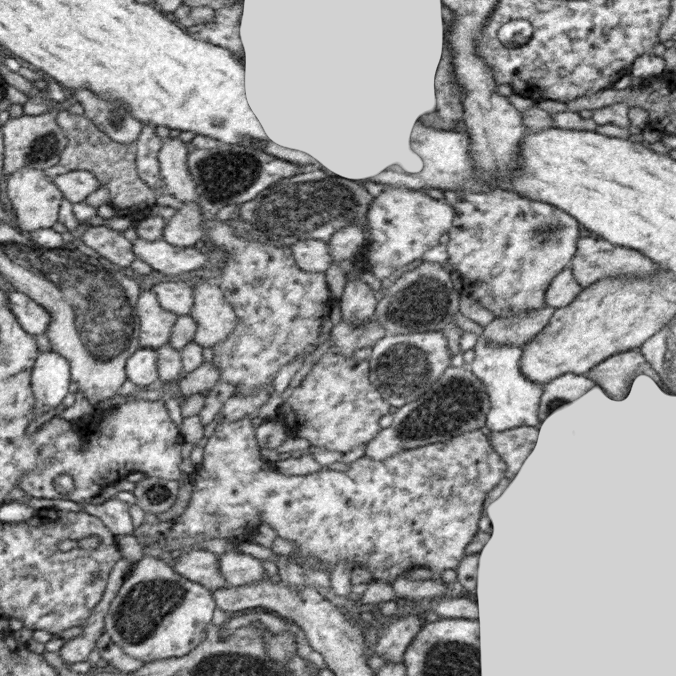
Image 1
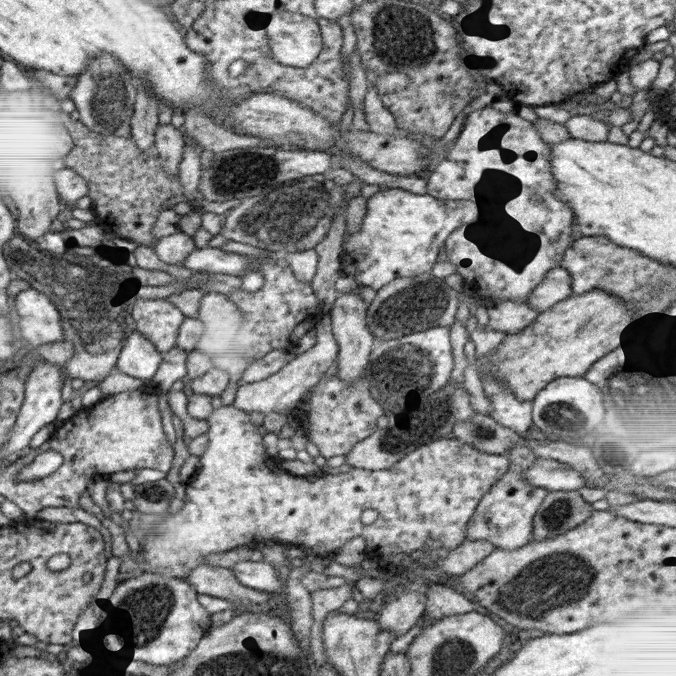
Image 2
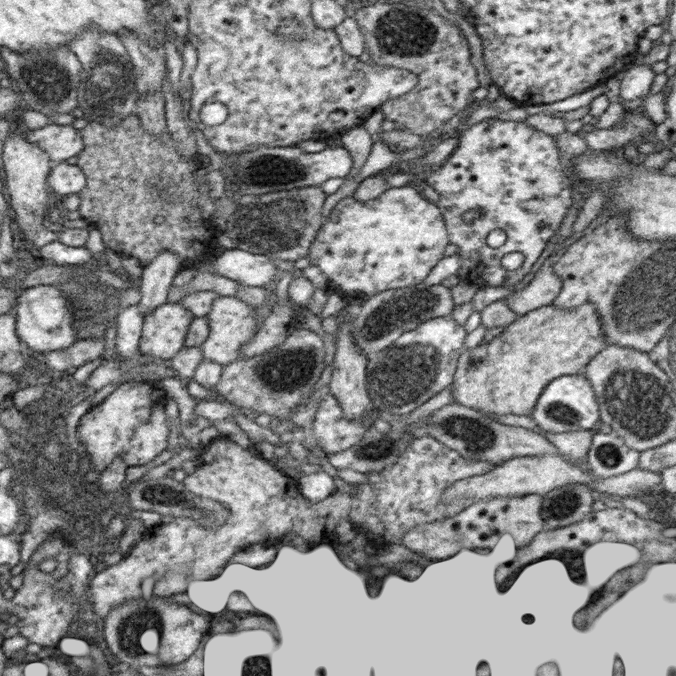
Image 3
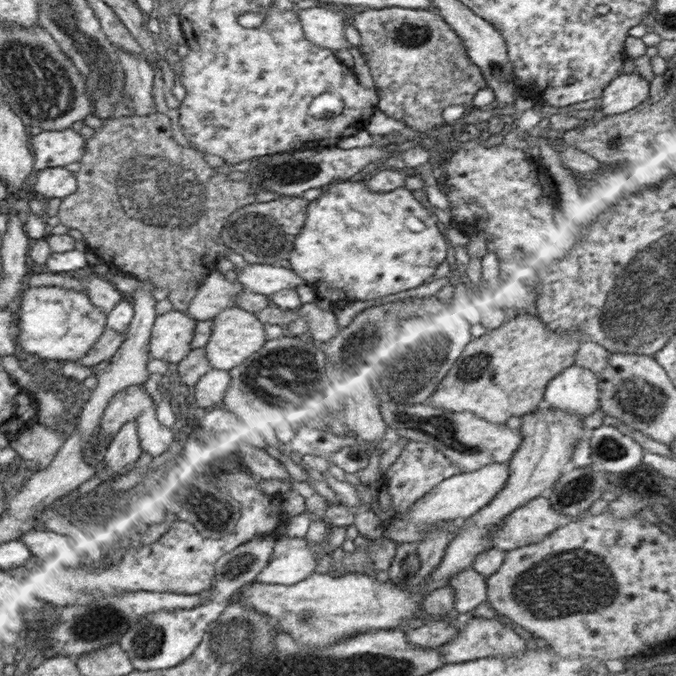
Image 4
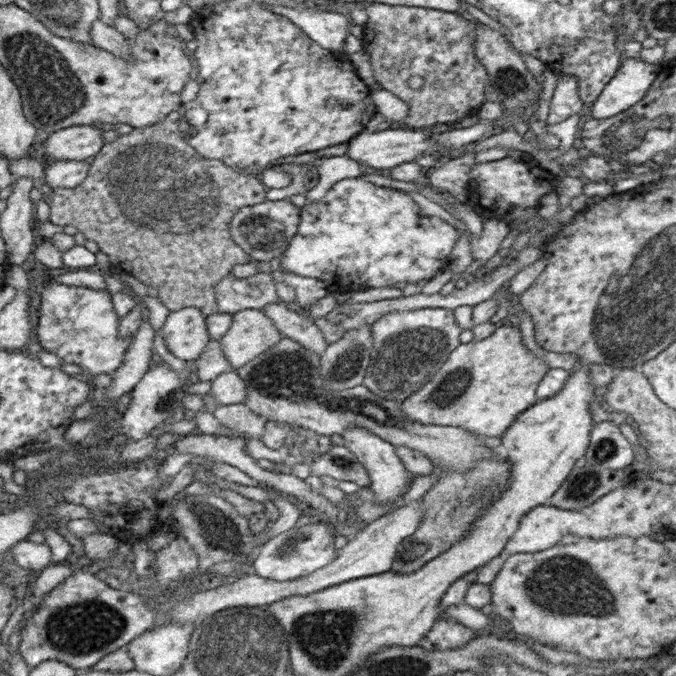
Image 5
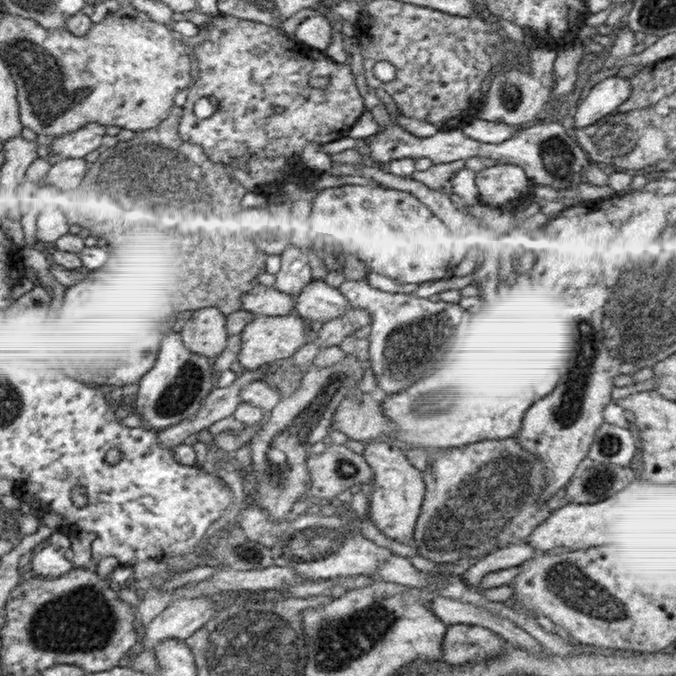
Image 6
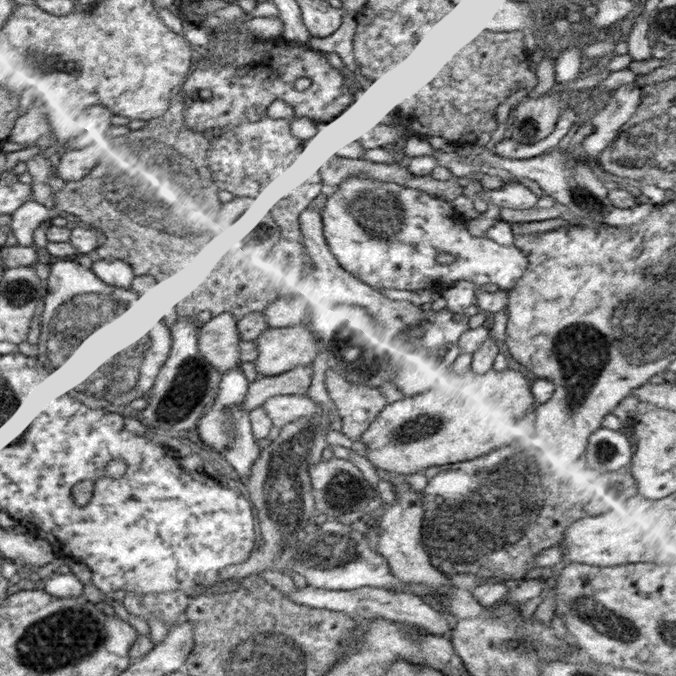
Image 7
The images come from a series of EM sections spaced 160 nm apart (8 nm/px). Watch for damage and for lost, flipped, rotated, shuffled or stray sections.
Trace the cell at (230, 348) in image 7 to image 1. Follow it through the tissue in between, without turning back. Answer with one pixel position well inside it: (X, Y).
(155, 324)

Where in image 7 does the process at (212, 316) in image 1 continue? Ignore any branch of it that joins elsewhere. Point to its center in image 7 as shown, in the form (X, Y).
(280, 348)

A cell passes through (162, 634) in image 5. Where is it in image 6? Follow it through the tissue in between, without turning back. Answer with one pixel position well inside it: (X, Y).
(176, 663)

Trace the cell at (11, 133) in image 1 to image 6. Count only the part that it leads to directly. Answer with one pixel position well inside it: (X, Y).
(77, 146)

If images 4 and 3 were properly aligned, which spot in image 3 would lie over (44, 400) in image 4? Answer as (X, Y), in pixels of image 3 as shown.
(49, 396)

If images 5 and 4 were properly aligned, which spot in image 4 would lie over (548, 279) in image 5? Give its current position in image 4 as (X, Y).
(552, 274)

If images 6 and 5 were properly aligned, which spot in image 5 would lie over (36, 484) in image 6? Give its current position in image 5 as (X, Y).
(29, 483)

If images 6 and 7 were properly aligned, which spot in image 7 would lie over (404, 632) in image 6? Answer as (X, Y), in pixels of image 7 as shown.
(405, 638)

